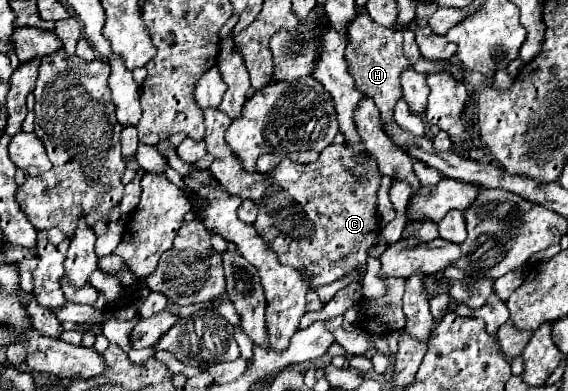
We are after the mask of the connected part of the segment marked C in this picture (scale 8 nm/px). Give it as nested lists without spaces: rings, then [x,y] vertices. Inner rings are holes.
[[[206,108],[204,118],[204,142],[214,156],[210,174],[230,194],[256,202],[256,230],[268,238],[268,246],[280,254],[280,262],[304,270],[304,274],[312,278],[312,288],[342,278],[354,266],[366,266],[368,248],[378,238],[376,190],[380,172],[372,156],[360,160],[346,144],[330,144],[312,164],[294,164],[286,158],[272,174],[248,174],[224,142],[224,132],[232,124],[232,118],[218,108]],[[360,162],[368,168],[368,174],[362,180],[354,176],[354,168]]]

